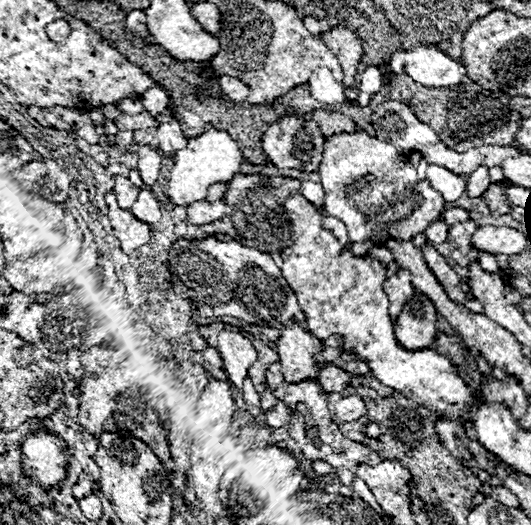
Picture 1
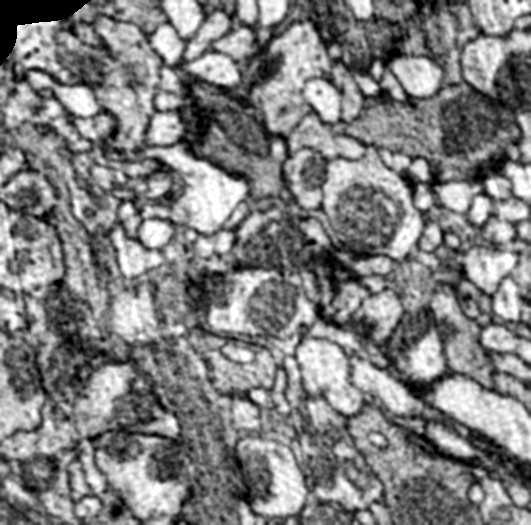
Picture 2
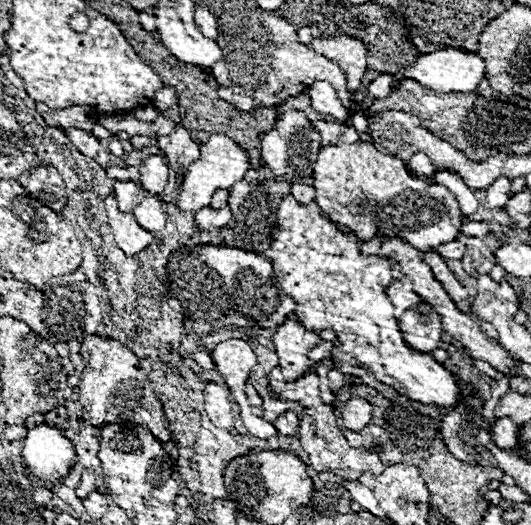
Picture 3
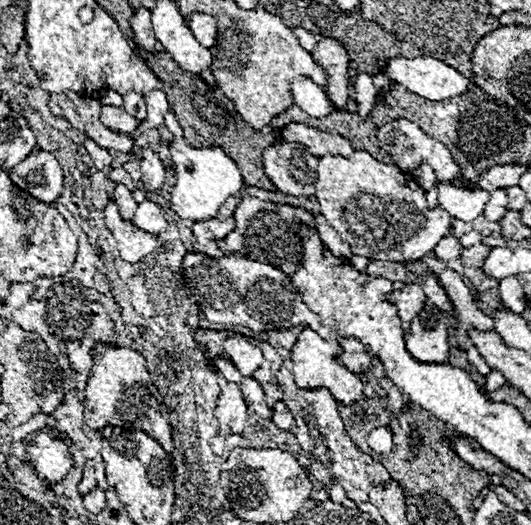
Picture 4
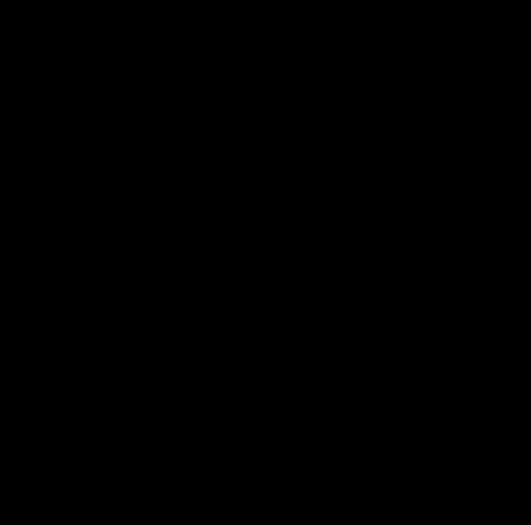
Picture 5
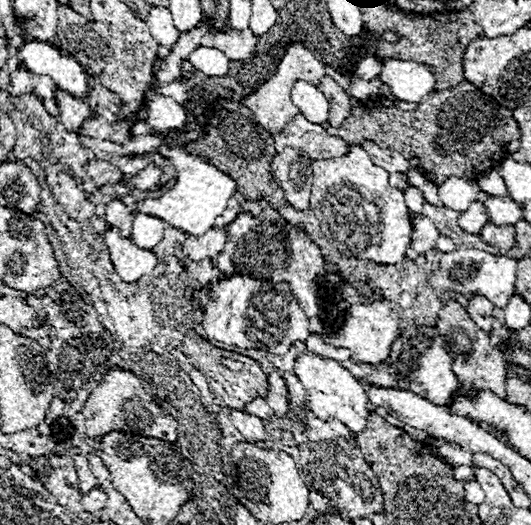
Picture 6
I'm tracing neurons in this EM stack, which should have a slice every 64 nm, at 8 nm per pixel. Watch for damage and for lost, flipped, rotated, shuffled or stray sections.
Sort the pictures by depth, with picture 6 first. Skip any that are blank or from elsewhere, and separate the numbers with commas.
6, 2, 4, 1, 3

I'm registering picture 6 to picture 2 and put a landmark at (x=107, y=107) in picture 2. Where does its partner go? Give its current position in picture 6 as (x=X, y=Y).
(x=104, y=90)

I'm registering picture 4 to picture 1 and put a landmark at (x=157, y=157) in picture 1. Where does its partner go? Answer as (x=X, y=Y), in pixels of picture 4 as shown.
(x=161, y=163)

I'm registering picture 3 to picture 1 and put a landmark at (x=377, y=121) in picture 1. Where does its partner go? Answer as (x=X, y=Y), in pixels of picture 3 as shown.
(x=378, y=133)

